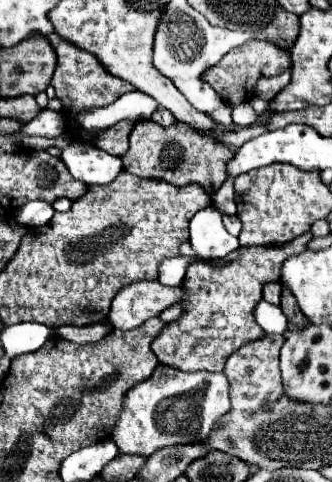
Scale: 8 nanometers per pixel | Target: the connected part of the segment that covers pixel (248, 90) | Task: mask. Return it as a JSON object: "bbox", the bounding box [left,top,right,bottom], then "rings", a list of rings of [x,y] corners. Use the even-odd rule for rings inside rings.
{"bbox":[201,41,289,105],"rings":[[[251,41],[245,47],[237,47],[233,51],[229,51],[217,65],[213,65],[211,69],[207,69],[201,79],[205,79],[223,101],[227,101],[229,105],[237,105],[243,101],[249,101],[255,97],[255,85],[261,77],[275,77],[279,73],[283,73],[289,67],[289,55],[285,51],[281,51],[279,47],[275,47],[273,43],[267,41]]]}

